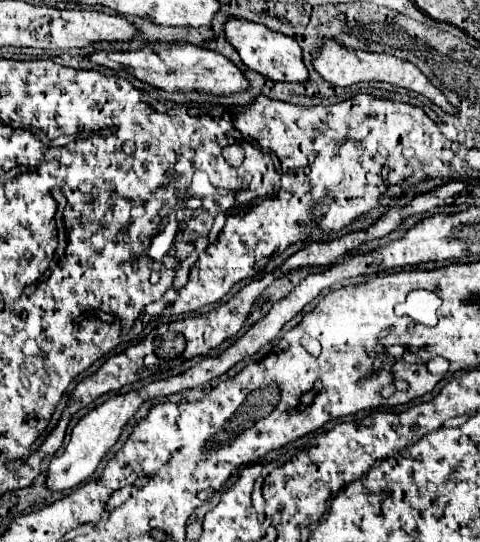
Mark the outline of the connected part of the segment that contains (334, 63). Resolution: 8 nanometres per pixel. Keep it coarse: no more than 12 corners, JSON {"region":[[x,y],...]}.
{"region":[[321,38],[313,68],[331,84],[389,82],[455,114],[407,60]]}

